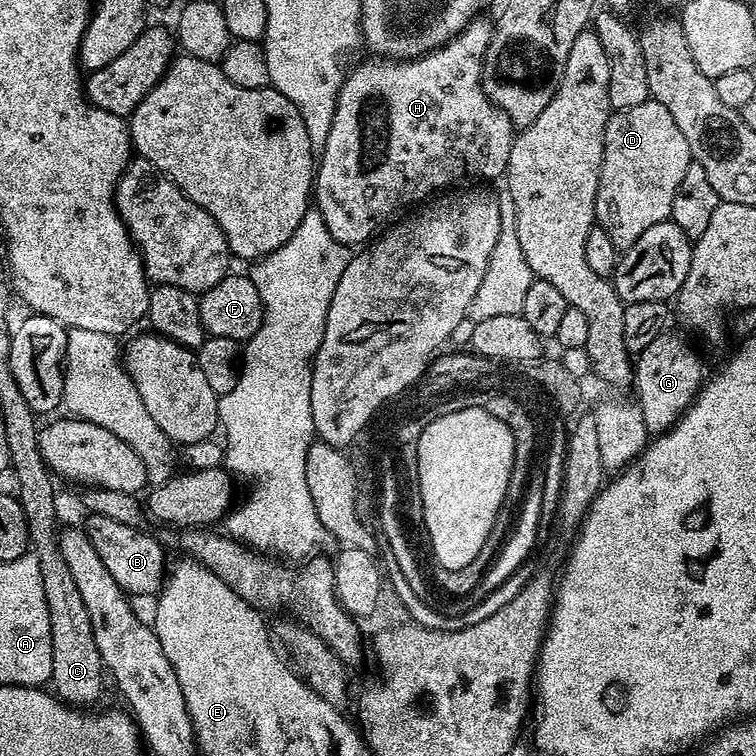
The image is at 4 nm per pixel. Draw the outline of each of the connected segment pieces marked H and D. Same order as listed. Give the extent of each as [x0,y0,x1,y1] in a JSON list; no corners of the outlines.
[[314,18,514,246],[596,98,693,248]]

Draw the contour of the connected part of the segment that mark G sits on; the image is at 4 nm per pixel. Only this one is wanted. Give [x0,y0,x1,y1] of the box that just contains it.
[634,330,706,434]

